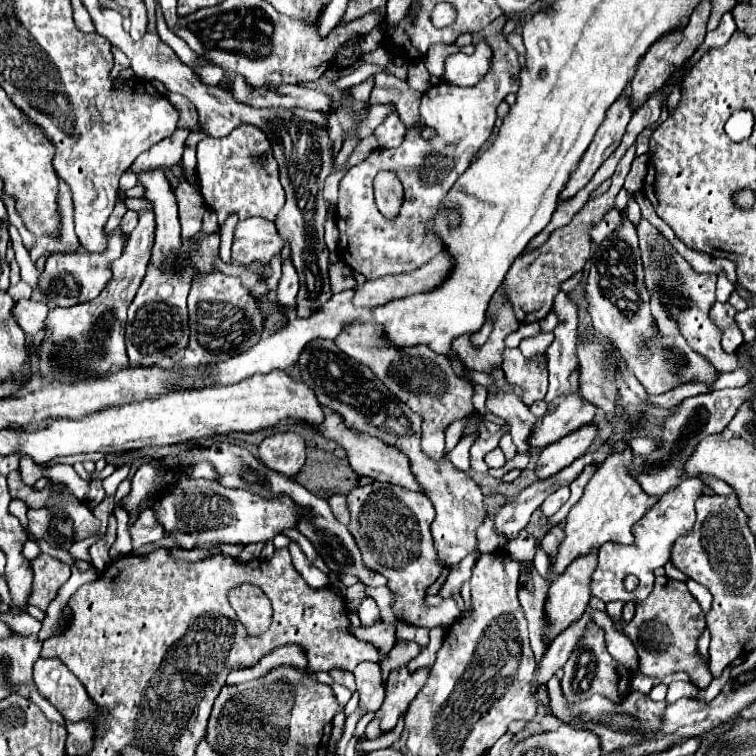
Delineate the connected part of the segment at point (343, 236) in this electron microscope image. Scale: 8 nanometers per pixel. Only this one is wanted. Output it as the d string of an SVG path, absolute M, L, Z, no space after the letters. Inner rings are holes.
M500 31L486 41L494 49L494 61L492 69L478 85L457 87L442 81L430 87L422 95L420 125L406 131L402 145L396 149L372 151L366 161L352 167L342 177L336 209L336 225L340 229L338 253L350 269L362 273L366 279L410 273L442 251L442 243L426 233L426 223L432 221L432 215L442 211L440 201L446 197L446 191L452 189L456 179L468 169L472 157L492 135L496 107L508 93L516 93L520 87L520 63L516 51L506 41L506 35ZM420 127L432 127L436 135L424 141L424 137L420 137ZM378 171L396 173L404 185L404 203L394 219L386 219L374 203L372 181Z

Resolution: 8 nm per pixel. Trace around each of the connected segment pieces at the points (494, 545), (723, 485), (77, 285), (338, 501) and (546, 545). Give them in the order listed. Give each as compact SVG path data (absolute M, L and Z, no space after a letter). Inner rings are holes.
M486 519L477 529L477 537L479 540L479 551L481 553L493 553L505 547L508 543L502 535L498 535L494 531L493 520Z
M699 474L699 478L708 488L719 495L735 494L735 491L724 481L707 474Z
M120 228L113 231L110 243L105 252L96 253L54 253L46 261L46 269L40 275L40 289L42 291L60 291L62 295L62 307L72 307L78 303L86 303L90 299L96 299L102 293L102 287L110 281L110 262L121 256L123 250Z
M332 495L332 497L328 497L328 503L330 503L330 509L334 511L334 517L336 517L340 523L348 525L350 513L348 513L348 509L346 509L346 495Z
M560 525L552 527L552 529L544 535L544 539L542 539L542 549L546 551L546 555L554 555L554 553L556 553L556 547L560 545L558 541L560 541L562 537L564 537L564 531L562 531Z

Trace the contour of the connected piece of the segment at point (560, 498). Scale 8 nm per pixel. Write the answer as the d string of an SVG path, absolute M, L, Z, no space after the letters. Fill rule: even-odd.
M560 487L556 493L552 493L550 497L546 497L546 501L540 505L540 511L546 515L546 517L552 517L570 497L570 489L568 487Z

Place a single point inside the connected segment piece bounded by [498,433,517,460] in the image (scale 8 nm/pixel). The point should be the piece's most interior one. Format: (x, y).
(506, 444)

